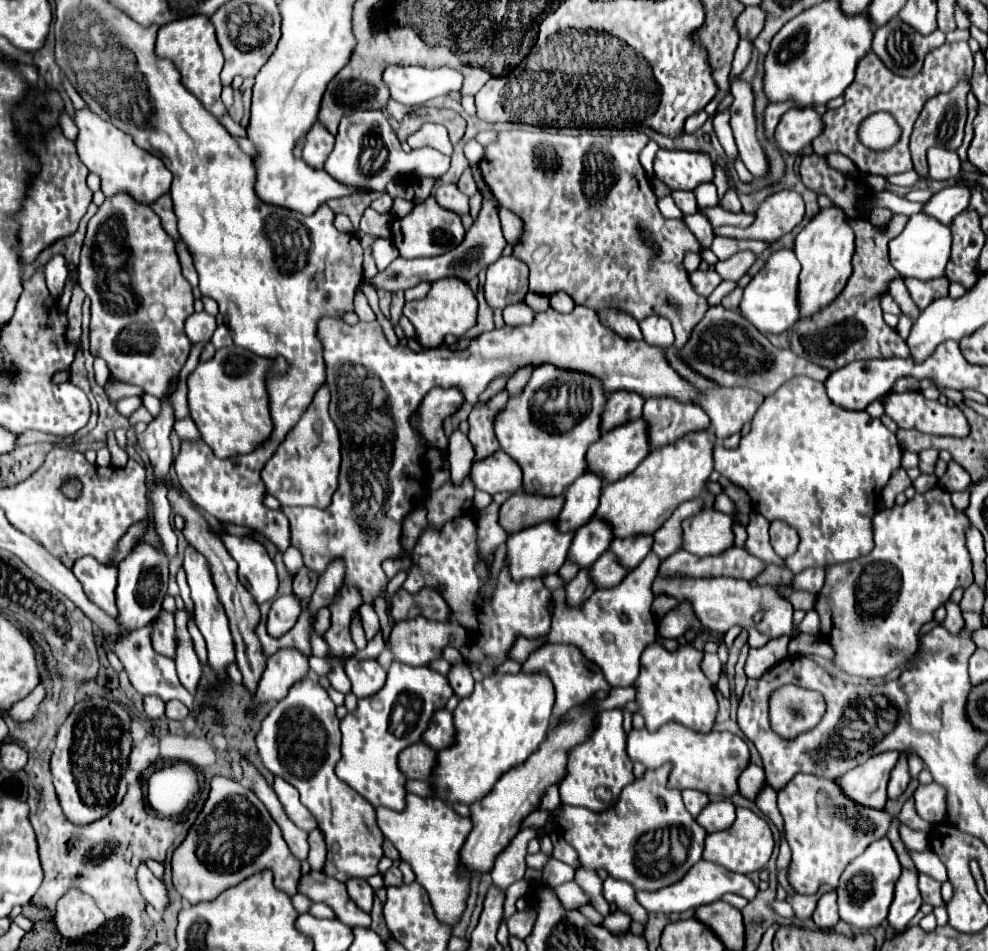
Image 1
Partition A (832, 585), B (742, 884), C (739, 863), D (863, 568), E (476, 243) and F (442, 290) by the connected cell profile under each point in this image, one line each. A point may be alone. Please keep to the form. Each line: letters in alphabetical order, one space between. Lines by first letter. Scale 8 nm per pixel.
A D
B
C
E
F

